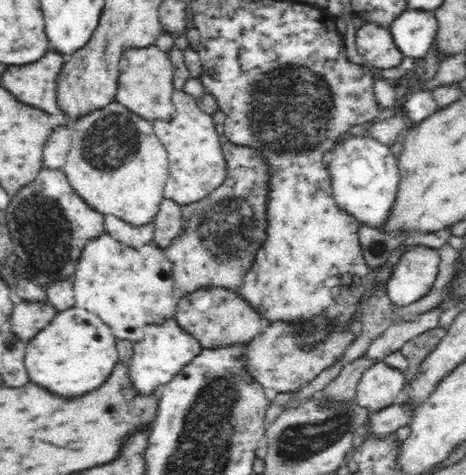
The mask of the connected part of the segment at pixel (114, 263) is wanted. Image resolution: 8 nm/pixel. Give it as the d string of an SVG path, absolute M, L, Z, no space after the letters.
M110 233L90 239L79 256L73 274L75 306L94 313L106 325L110 325L119 340L136 342L143 339L144 328L158 320L174 316L177 298L174 296L173 266L166 258L164 249L155 244L145 244L137 249L114 239Z

